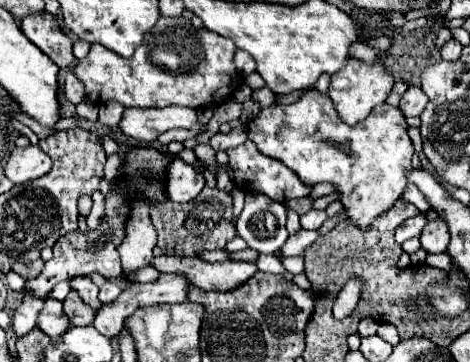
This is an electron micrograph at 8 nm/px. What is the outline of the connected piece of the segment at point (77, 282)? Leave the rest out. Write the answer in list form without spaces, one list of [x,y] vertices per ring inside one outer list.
[[[74,277],[70,281],[70,287],[82,297],[82,301],[86,301],[94,311],[100,309],[100,301],[98,301],[98,287],[90,281],[90,277]]]

